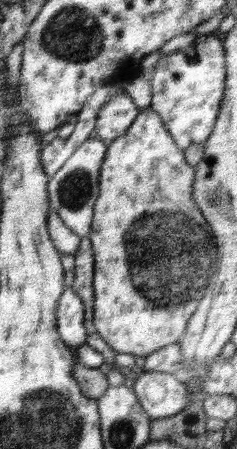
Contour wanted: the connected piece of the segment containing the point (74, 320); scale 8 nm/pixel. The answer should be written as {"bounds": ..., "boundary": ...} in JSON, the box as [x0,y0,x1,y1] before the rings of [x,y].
{"bounds":[57,287,86,347],"boundary":[[[65,287],[57,308],[57,328],[60,338],[68,345],[78,347],[86,343],[84,304],[73,287]]]}

